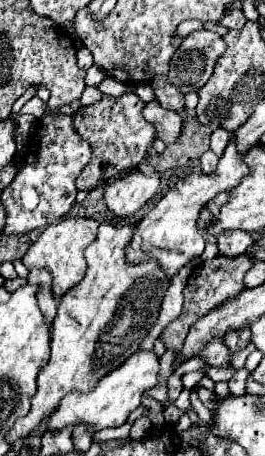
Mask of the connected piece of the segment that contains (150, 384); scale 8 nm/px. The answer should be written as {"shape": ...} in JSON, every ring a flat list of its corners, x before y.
{"shape":[[137,351,131,355,121,367,105,375,97,387,91,393,71,393,61,399,59,409,49,417,49,427,51,429,61,429,69,423,75,421,89,421,95,429,105,429,105,427,121,427,129,413,141,405,141,397,157,385,157,375,159,375,159,357,155,351]]}

